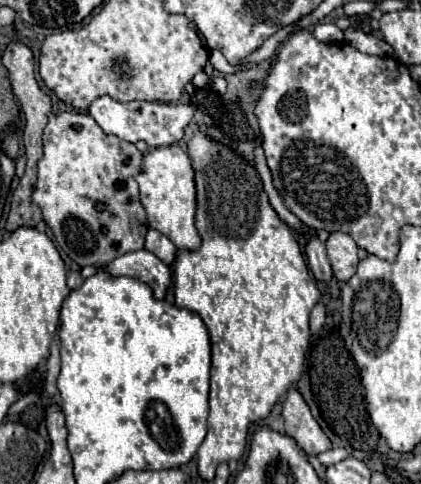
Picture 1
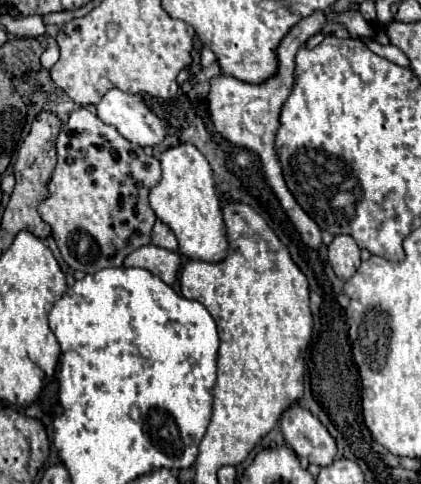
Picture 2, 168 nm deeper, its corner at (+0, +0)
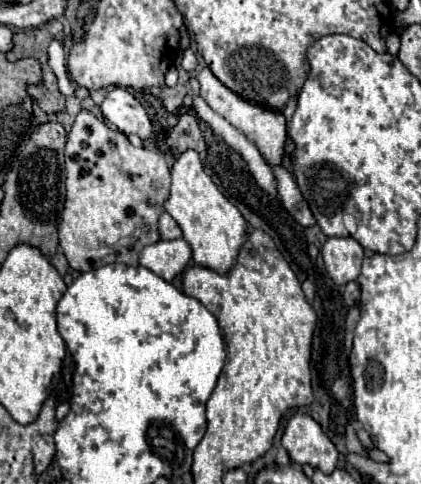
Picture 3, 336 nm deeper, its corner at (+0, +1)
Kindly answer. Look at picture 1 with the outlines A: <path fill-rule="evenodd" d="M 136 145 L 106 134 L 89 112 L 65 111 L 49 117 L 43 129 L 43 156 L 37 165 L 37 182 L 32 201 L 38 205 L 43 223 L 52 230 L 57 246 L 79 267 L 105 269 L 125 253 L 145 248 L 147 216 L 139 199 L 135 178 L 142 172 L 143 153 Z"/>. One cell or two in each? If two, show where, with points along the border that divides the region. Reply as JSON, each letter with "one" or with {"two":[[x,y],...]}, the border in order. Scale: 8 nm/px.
{"A":"one"}

